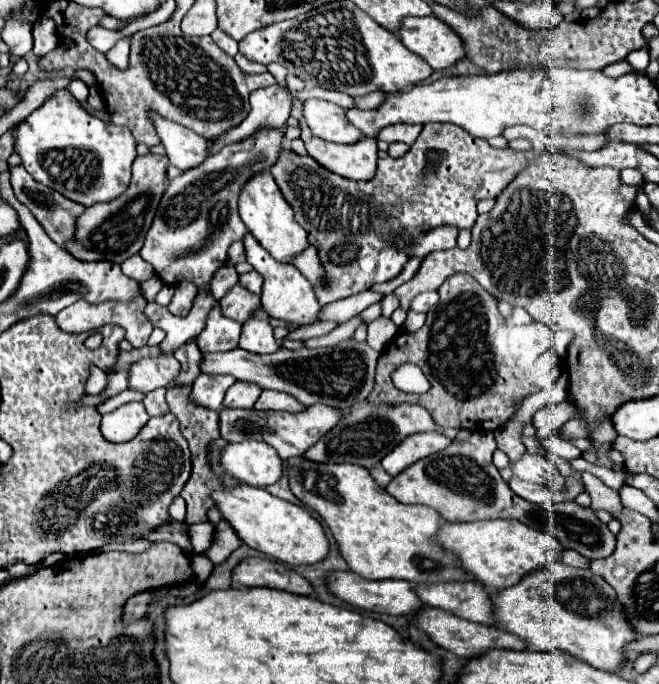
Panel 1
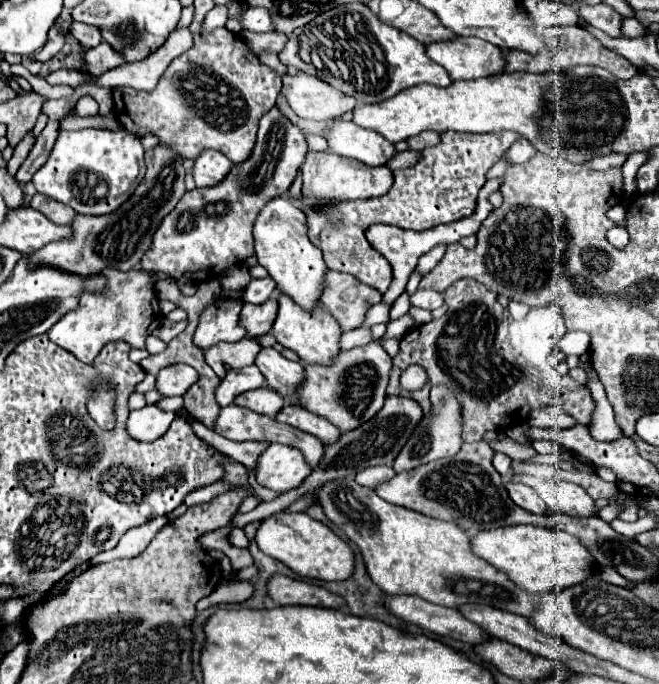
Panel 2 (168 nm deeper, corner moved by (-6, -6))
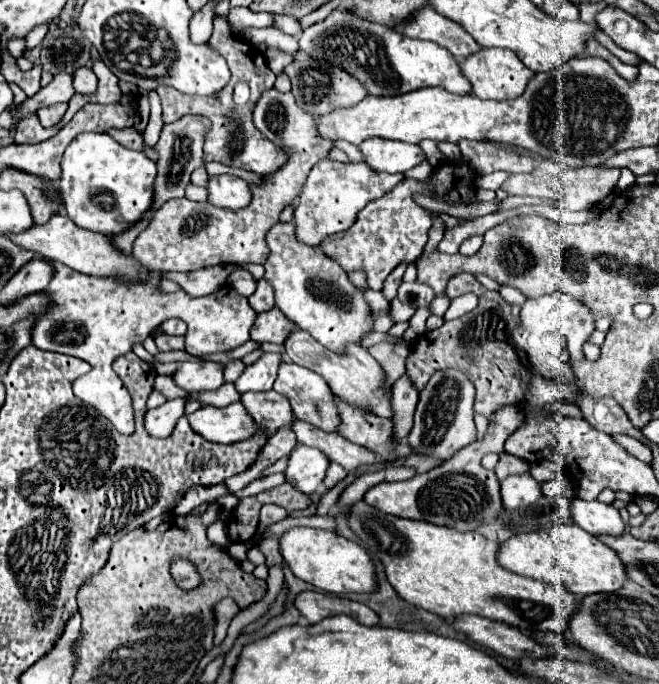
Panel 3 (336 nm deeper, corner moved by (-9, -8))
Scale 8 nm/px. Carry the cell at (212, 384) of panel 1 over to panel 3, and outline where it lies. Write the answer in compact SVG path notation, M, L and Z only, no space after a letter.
M262 354L258 362L246 366L244 374L234 382L238 394L244 394L248 390L252 390L252 392L270 390L276 380L280 362L282 362L280 354Z

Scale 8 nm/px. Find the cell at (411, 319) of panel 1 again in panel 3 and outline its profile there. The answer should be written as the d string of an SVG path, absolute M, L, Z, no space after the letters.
M462 294L458 298L454 298L444 314L444 320L452 320L452 318L458 318L462 314L468 314L476 308L476 296L474 294Z

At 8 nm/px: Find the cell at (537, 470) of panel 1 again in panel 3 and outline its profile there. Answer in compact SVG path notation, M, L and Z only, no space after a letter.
M574 496L570 500L570 512L572 512L572 522L594 536L598 534L618 536L624 532L624 522L618 510L610 504L602 504L598 500L582 500Z

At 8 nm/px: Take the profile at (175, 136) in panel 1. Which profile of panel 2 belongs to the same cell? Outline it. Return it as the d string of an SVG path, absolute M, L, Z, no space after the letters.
M205 150L197 160L195 160L195 166L193 166L193 178L195 178L195 184L199 188L209 188L209 186L217 186L219 182L223 182L223 178L229 174L231 170L231 162L215 152L215 150Z

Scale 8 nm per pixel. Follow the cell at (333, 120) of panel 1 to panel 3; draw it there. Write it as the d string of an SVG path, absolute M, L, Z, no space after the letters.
M370 138L358 144L364 162L376 172L406 172L420 164L426 156L416 144L402 144L396 140Z

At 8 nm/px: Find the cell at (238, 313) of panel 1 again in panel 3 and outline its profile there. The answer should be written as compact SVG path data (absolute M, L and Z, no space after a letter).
M274 306L258 314L258 320L254 320L254 328L250 330L250 336L256 342L282 344L292 332L292 328L294 324L290 324L290 320L286 320L286 316L282 316L282 312Z

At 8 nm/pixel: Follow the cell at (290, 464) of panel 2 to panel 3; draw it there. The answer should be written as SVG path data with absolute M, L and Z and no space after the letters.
M300 444L288 456L288 464L284 470L286 482L294 484L294 488L304 494L312 494L322 484L328 464L330 460L320 450Z

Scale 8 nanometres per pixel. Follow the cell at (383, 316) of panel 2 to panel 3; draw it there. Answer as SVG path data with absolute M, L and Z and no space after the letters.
M398 298L390 300L390 318L394 322L406 322L406 320L410 320L412 314L414 314L414 308L412 306L402 304Z

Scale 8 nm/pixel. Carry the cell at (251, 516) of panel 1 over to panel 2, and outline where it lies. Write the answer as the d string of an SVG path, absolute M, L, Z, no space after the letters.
M279 512L279 514L269 516L267 520L261 522L255 542L261 552L283 562L295 574L299 574L303 578L341 582L353 574L355 554L349 548L349 544L345 540L341 540L337 534L333 534L325 524L313 520L311 516L307 516L303 512L301 514Z

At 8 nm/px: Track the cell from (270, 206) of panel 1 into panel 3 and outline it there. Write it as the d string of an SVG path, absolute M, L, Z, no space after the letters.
M278 222L266 234L266 244L270 256L264 262L264 278L274 288L276 306L312 338L334 352L344 352L348 342L360 342L360 338L370 332L370 308L362 294L348 280L344 270L322 256L320 250L302 244L296 238L294 222Z

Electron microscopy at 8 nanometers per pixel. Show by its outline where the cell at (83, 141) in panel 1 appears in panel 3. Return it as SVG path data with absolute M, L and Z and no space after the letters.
M86 132L68 144L58 188L74 224L100 234L118 234L138 222L150 208L154 178L156 164L144 152L128 150L108 134Z

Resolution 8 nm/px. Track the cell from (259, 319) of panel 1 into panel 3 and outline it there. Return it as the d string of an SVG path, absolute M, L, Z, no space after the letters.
M282 362L280 368L278 368L278 378L274 382L274 390L290 400L290 406L292 406L294 416L298 420L310 422L310 424L314 424L316 428L320 428L324 432L334 432L336 426L340 424L338 410L332 402L332 390L326 384L326 380L322 376L318 376L316 372L312 372L308 368L302 368L294 362Z

